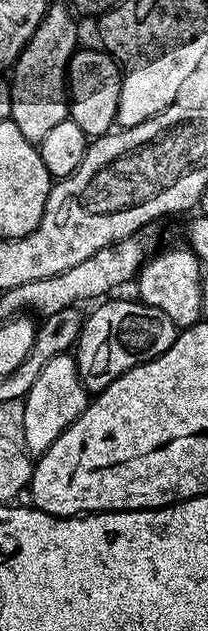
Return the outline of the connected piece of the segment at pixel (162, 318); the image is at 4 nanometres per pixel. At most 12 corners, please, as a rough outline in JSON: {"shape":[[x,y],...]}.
{"shape":[[99,302],[76,338],[78,376],[103,391],[180,330],[158,307]]}

